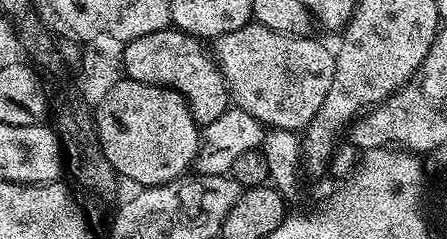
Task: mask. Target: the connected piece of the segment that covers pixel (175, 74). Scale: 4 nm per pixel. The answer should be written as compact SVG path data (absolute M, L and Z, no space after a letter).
M168 29L157 33L145 33L145 37L126 40L124 47L127 48L121 51L122 74L133 81L150 83L156 88L178 91L186 99L188 107L191 108L191 116L194 117L196 123L200 125L212 123L217 121L217 117L221 117L221 113L227 111L229 106L227 81L218 62L209 54L208 48L206 51L203 48L206 46L194 35L186 35L178 29Z

